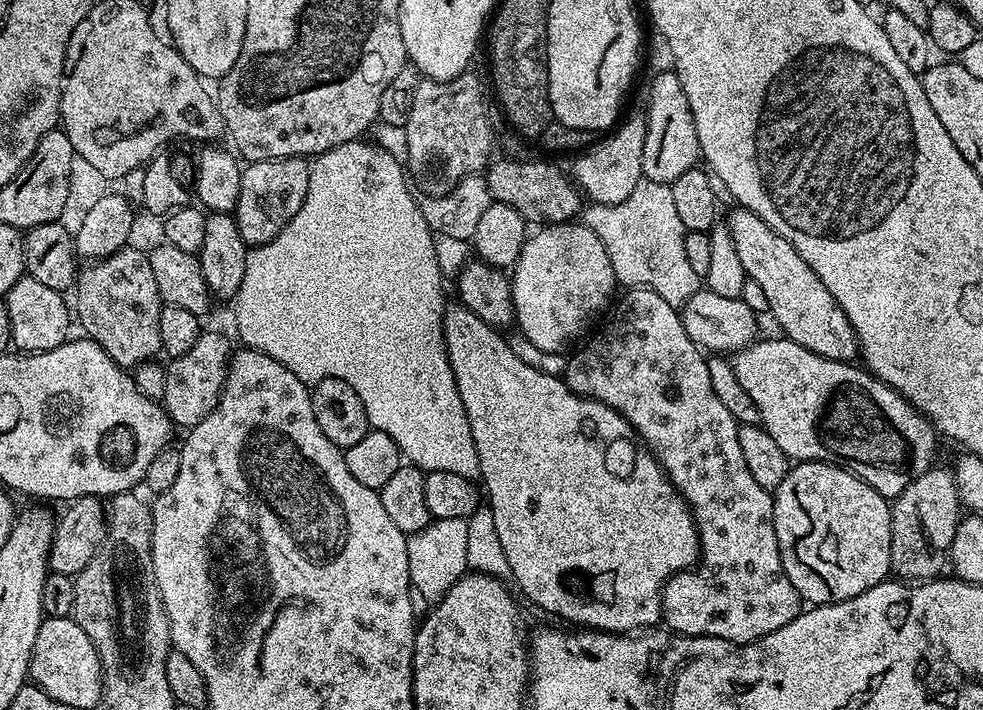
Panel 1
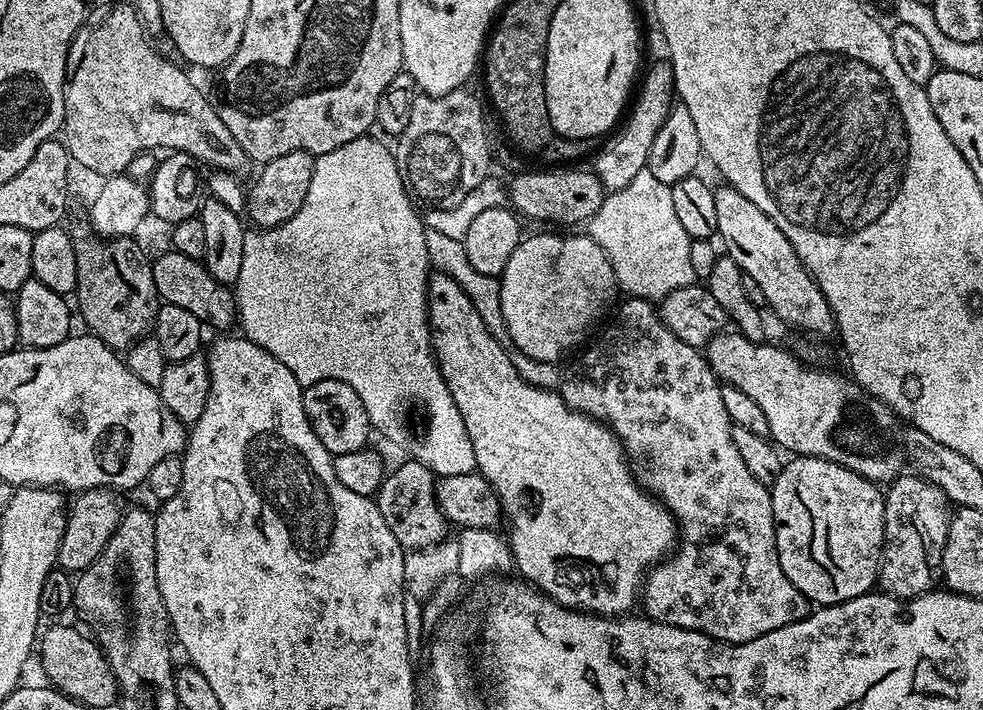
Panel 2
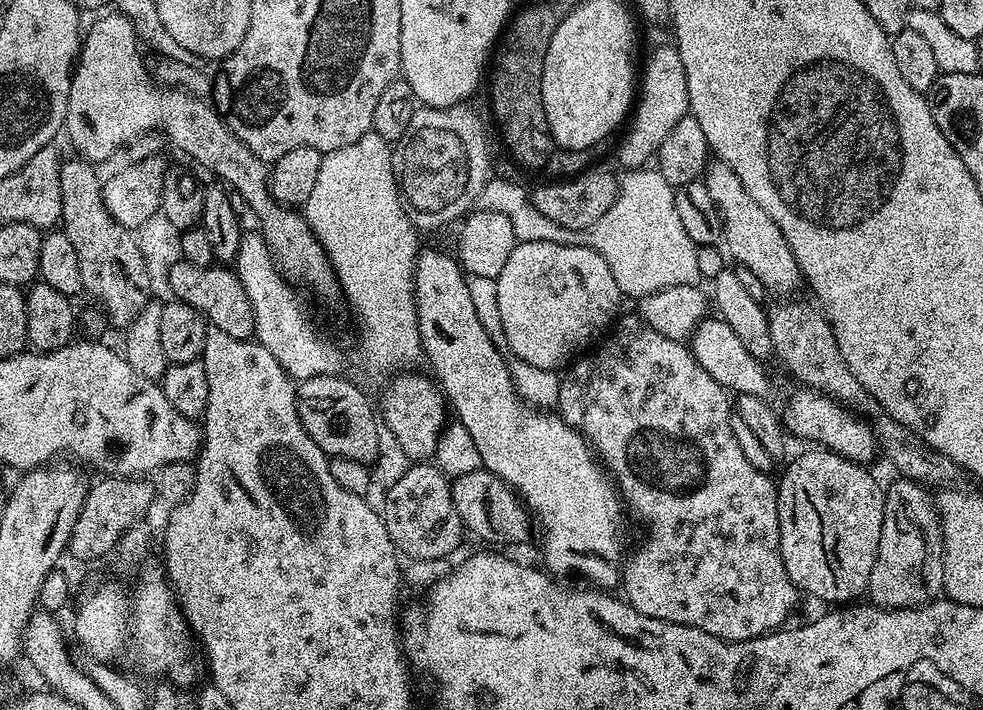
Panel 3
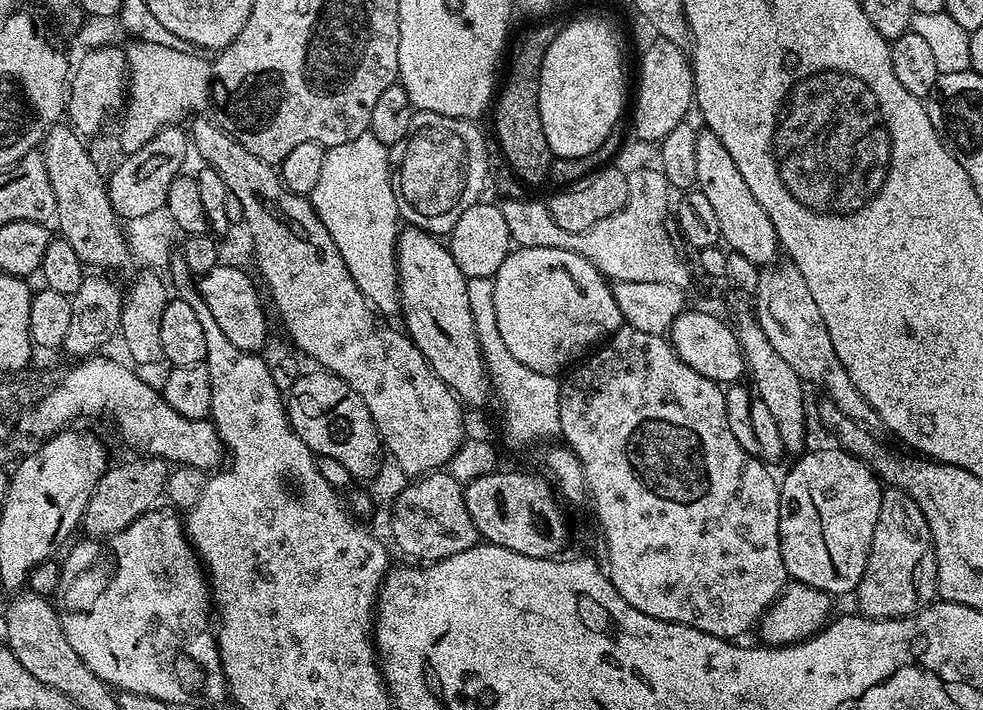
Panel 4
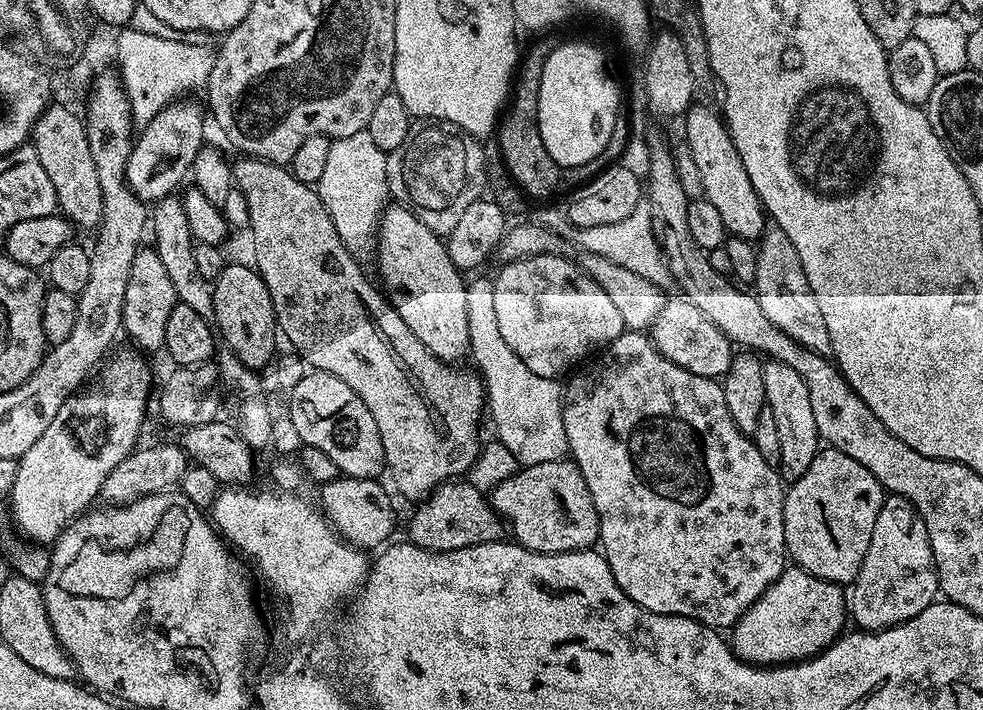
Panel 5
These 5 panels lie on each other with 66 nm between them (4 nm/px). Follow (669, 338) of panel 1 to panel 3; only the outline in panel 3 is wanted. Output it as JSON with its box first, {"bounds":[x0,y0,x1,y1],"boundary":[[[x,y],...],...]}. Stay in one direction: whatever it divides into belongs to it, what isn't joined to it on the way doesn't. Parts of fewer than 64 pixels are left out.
{"bounds":[556,315,798,640],"boundary":[[[639,315],[623,316],[615,321],[611,331],[599,341],[600,348],[594,349],[589,356],[581,355],[581,360],[568,373],[560,376],[556,403],[559,416],[577,432],[581,432],[585,440],[592,445],[600,463],[610,473],[627,511],[632,511],[648,531],[648,537],[641,542],[640,549],[633,556],[631,553],[622,565],[623,599],[627,600],[631,608],[638,610],[638,614],[646,614],[662,622],[685,624],[691,628],[706,630],[706,634],[714,634],[714,638],[723,640],[753,640],[765,636],[768,632],[775,632],[787,621],[784,619],[795,610],[796,596],[798,597],[798,589],[786,574],[786,566],[782,562],[777,485],[771,480],[773,477],[769,473],[754,470],[754,466],[746,462],[746,454],[742,454],[738,438],[734,438],[734,430],[730,430],[730,418],[734,412],[730,407],[729,393],[721,384],[714,382],[714,378],[706,374],[706,370],[702,370],[702,366],[694,358],[691,347],[687,343],[666,338],[666,334],[658,334],[658,330],[641,320]]]}

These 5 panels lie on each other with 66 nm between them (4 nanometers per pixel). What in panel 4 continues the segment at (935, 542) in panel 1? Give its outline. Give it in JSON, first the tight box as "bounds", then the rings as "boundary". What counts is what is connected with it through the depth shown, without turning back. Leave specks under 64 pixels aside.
{"bounds":[854,487,937,620],"boundary":[[[887,487],[883,491],[866,569],[854,593],[857,611],[872,620],[912,616],[935,601],[936,588],[937,558],[929,524],[909,495],[897,488]]]}

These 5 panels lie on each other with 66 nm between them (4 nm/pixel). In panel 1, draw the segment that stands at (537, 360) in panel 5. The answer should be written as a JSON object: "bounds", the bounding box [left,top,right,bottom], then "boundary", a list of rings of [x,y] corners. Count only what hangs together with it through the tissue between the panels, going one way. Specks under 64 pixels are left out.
{"bounds":[510,223,618,352],"boundary":[[[580,223],[550,224],[536,230],[533,236],[531,233],[510,272],[515,327],[520,327],[517,328],[519,335],[538,346],[538,350],[564,352],[567,344],[587,326],[588,319],[598,315],[604,307],[609,307],[612,291],[618,288],[614,266],[610,266],[610,254],[606,246],[602,246],[602,238],[598,238],[595,227],[588,225],[587,228]]]}

